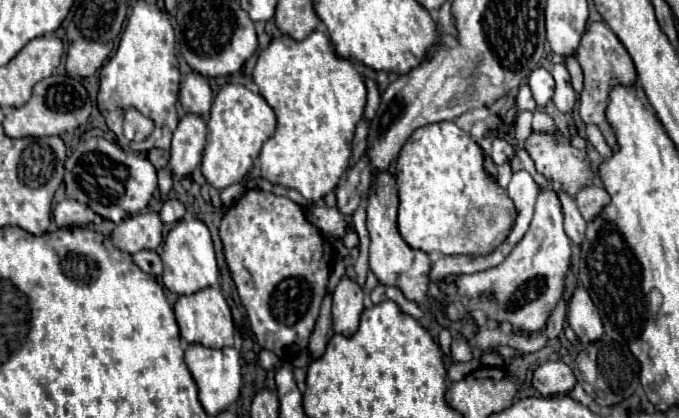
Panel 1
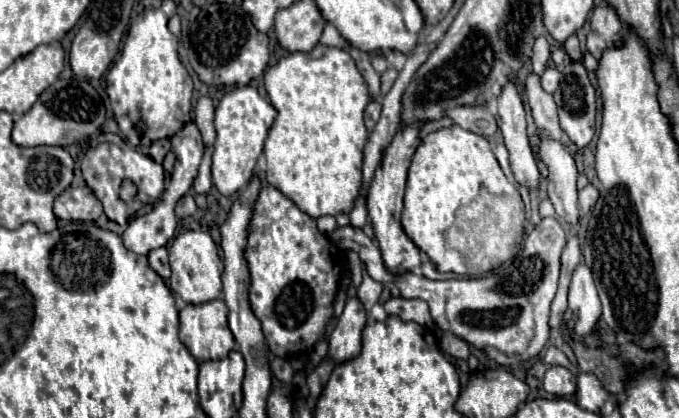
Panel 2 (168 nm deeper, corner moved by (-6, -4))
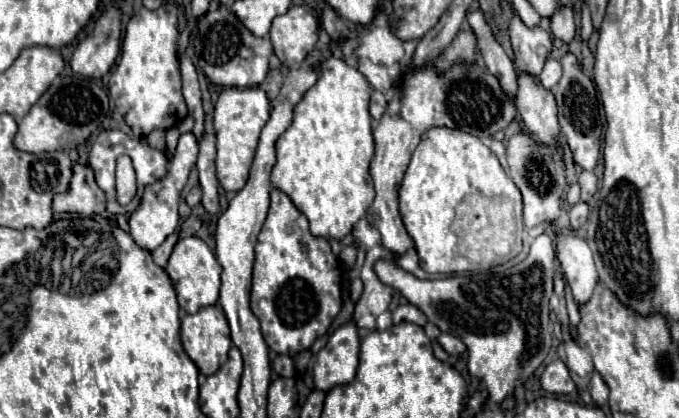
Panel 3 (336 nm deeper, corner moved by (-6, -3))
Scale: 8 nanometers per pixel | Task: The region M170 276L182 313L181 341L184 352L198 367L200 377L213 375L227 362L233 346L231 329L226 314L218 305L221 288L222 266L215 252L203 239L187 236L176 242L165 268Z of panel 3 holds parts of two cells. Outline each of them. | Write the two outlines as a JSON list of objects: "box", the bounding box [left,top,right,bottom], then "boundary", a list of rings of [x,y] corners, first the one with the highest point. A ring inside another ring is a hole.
[{"box":[165,237,222,314],"boundary":[[[200,237],[179,238],[170,254],[165,271],[172,280],[182,313],[193,314],[204,307],[218,304],[222,266],[218,262],[215,252]]]},{"box":[180,304,233,377],"boundary":[[[214,304],[200,309],[197,313],[182,315],[180,335],[184,352],[198,367],[200,377],[213,375],[227,362],[233,343],[226,314],[220,305]]]}]

